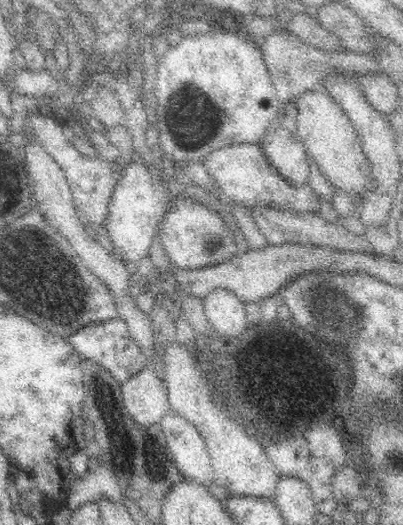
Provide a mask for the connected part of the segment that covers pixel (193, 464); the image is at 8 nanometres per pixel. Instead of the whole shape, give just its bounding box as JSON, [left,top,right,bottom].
[160,411,214,485]

